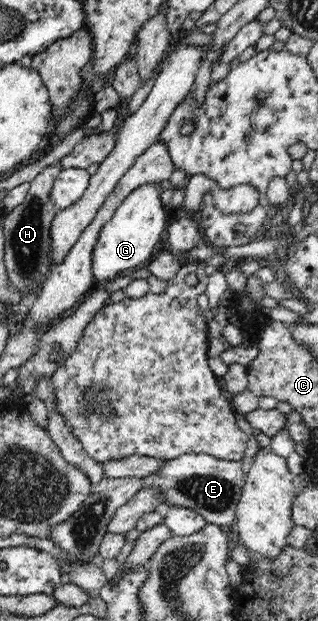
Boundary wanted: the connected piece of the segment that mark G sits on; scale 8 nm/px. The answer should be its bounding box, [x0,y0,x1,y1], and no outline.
[91,180,170,282]

